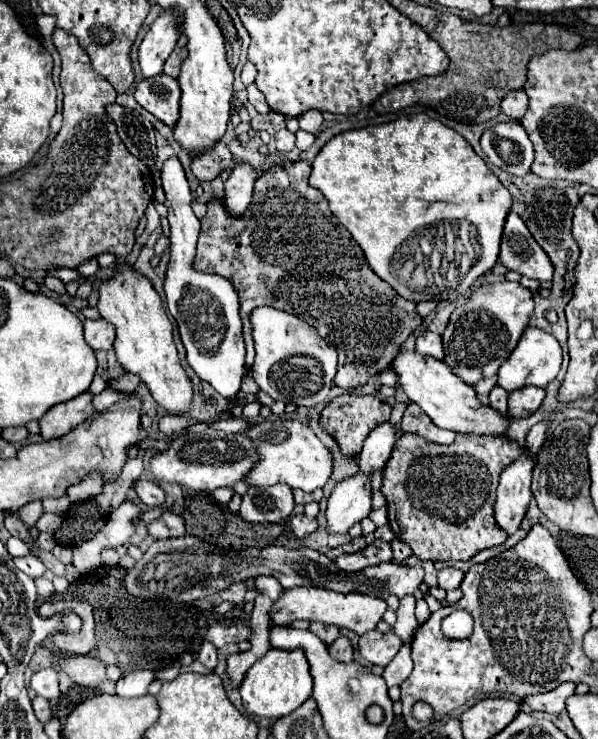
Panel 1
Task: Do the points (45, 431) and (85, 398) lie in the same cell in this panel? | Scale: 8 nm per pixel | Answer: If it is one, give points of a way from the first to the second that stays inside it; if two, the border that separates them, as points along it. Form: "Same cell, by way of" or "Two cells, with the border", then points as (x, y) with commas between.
Same cell, by way of (57, 422)

